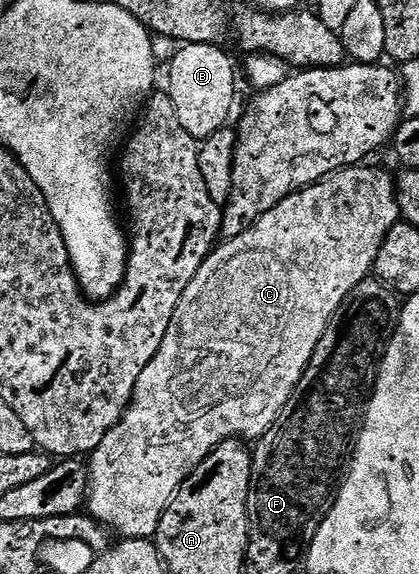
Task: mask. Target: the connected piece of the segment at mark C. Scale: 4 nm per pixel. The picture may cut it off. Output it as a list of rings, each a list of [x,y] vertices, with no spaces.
[[[373,164],[347,166],[344,170],[337,170],[334,174],[327,175],[325,178],[321,179],[320,182],[316,182],[314,186],[307,186],[304,190],[297,190],[294,194],[287,195],[283,201],[279,204],[275,204],[275,208],[271,208],[271,212],[259,216],[259,220],[255,220],[255,224],[251,228],[247,228],[247,232],[243,232],[234,238],[226,238],[220,244],[213,247],[212,252],[207,256],[207,260],[203,260],[199,272],[195,272],[195,280],[191,280],[191,284],[187,284],[187,292],[183,292],[183,296],[179,300],[179,308],[175,308],[175,316],[171,316],[171,324],[167,328],[167,336],[163,336],[163,344],[159,344],[159,352],[155,352],[151,364],[147,364],[147,368],[143,368],[143,372],[139,372],[139,380],[135,384],[133,399],[129,401],[129,406],[125,409],[124,416],[111,432],[107,432],[107,436],[103,438],[103,444],[99,444],[99,448],[95,448],[91,451],[91,457],[87,462],[89,467],[89,497],[87,499],[87,510],[94,520],[100,522],[102,526],[108,528],[110,531],[116,532],[116,530],[118,530],[118,532],[121,533],[121,536],[124,536],[125,538],[152,539],[154,535],[156,535],[159,524],[163,520],[163,512],[167,512],[171,500],[177,495],[181,485],[193,475],[195,468],[199,464],[203,464],[203,460],[207,460],[207,456],[215,447],[219,444],[223,444],[229,438],[242,438],[245,440],[262,438],[262,436],[264,436],[264,434],[271,428],[271,424],[275,424],[275,420],[283,412],[285,405],[293,399],[293,391],[297,389],[299,380],[305,375],[305,369],[309,367],[309,361],[315,352],[315,348],[319,344],[319,340],[323,340],[323,336],[329,331],[329,328],[333,325],[339,311],[346,305],[346,303],[348,303],[353,291],[357,289],[357,286],[370,277],[375,260],[379,256],[379,248],[383,248],[383,240],[387,240],[387,232],[391,232],[391,228],[395,223],[402,221],[401,206],[397,202],[397,183],[394,175],[389,175],[385,170],[376,170],[375,167],[369,165]]]

